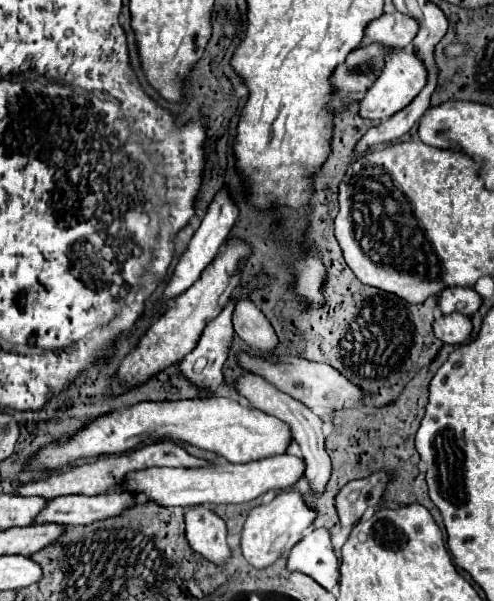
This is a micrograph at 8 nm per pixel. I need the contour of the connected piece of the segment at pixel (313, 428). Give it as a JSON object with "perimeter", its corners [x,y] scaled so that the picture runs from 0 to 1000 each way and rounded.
{"perimeter":[[[488,621],[488,624],[480,627],[480,634],[476,634],[476,647],[480,647],[480,654],[484,654],[488,661],[496,661],[496,664],[508,671],[508,677],[516,677],[516,681],[524,681],[524,684],[532,684],[532,687],[540,687],[540,691],[553,691],[553,694],[577,700],[577,704],[589,710],[593,727],[597,727],[597,734],[605,737],[605,744],[609,744],[609,750],[613,750],[613,764],[617,764],[617,770],[621,770],[621,777],[617,777],[617,794],[630,800],[630,810],[634,810],[642,820],[650,820],[650,817],[658,814],[662,800],[666,800],[666,790],[670,790],[670,767],[666,767],[666,757],[658,754],[658,744],[654,744],[654,737],[658,737],[654,700],[650,700],[634,684],[626,684],[609,667],[601,667],[601,664],[593,664],[589,657],[565,651],[561,644],[553,644],[545,634],[536,634],[536,631],[524,627],[524,624]]]}

